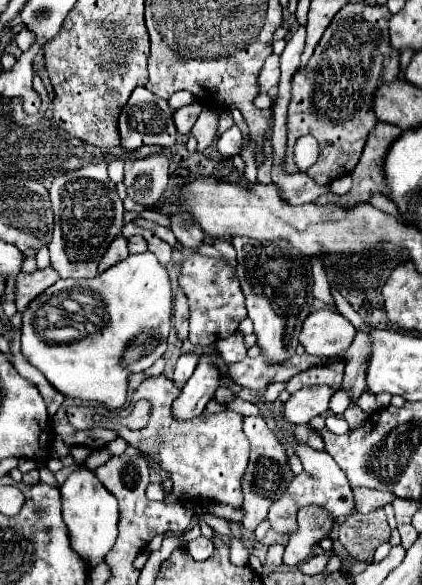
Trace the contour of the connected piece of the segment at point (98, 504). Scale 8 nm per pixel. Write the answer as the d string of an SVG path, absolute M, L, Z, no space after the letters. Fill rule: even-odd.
M81 468L73 472L61 486L61 498L63 498L63 522L67 524L69 530L71 548L75 548L79 558L89 568L95 568L105 560L107 552L113 548L117 538L119 506L115 502L115 496L111 496L103 486L99 486L91 470Z

